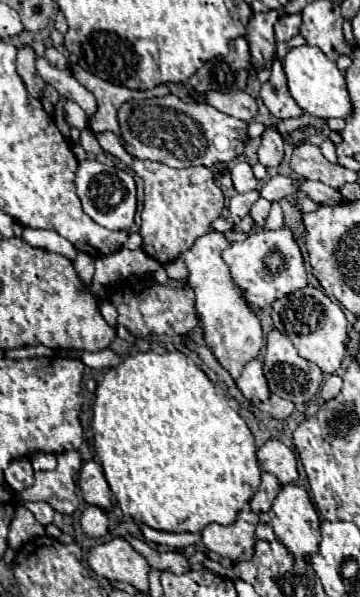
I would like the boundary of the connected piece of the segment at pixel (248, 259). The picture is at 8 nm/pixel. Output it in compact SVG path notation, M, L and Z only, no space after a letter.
M282 227L276 231L252 233L244 241L234 241L224 251L224 259L230 267L234 283L244 289L246 301L250 303L252 309L272 307L276 299L296 289L302 289L308 283L302 251L294 239L294 233L288 227Z

